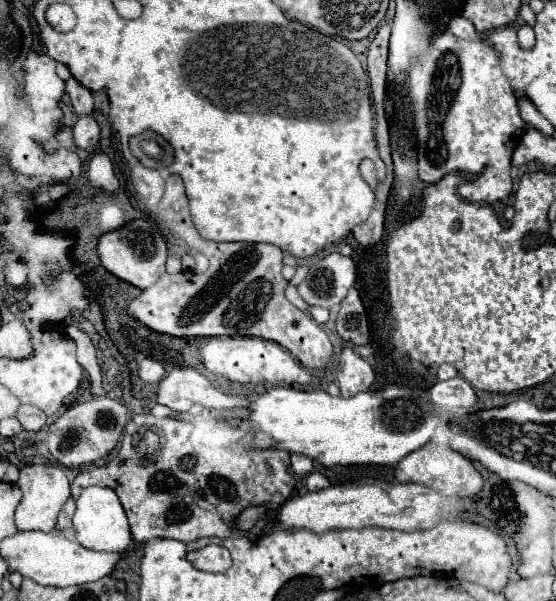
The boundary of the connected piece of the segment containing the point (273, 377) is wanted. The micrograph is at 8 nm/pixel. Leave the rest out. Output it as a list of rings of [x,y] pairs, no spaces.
[[[214,336],[198,338],[198,358],[202,358],[203,375],[226,376],[240,384],[310,384],[312,374],[280,344],[250,336]]]

